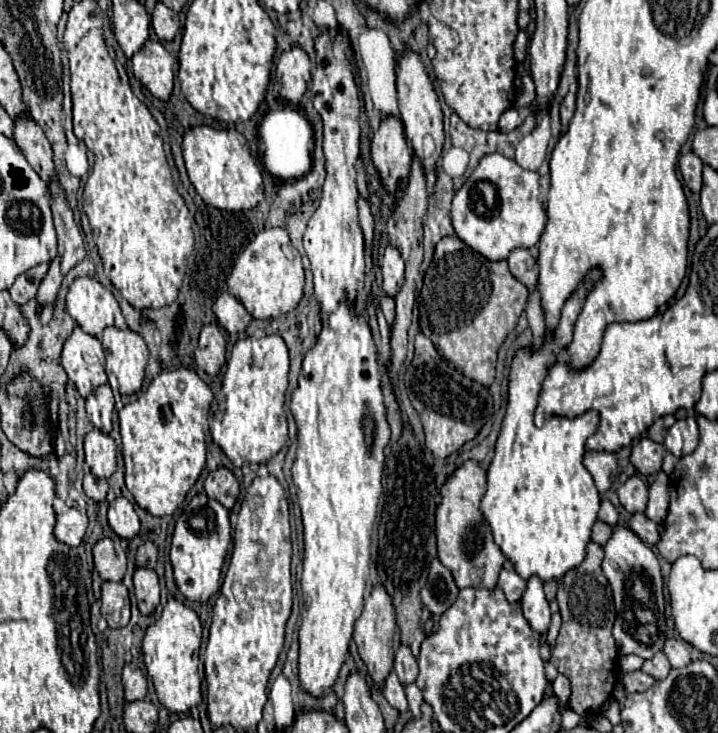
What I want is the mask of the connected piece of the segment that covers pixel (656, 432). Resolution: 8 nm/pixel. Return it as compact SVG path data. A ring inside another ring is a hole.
M662 416L662 418L658 418L658 420L648 428L648 438L662 444L662 442L664 442L664 436L666 436L666 432L668 432L668 428L670 428L674 422L676 422L674 416Z

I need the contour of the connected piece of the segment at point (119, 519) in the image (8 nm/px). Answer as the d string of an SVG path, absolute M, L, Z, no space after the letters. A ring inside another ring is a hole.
M122 496L110 502L108 522L110 522L110 528L122 538L132 538L140 530L140 520L138 520L138 514L134 512L134 506Z

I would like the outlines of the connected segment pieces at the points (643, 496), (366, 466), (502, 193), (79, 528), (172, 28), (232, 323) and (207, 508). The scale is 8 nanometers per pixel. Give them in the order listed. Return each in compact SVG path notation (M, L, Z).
M634 474L618 488L618 496L620 496L620 504L628 512L644 512L648 502L648 484Z
M342 302L338 310L330 314L328 326L320 332L314 348L306 352L298 388L292 392L290 408L298 424L298 452L292 466L292 476L298 488L298 504L304 522L304 612L300 622L298 680L304 692L314 698L322 698L332 690L338 678L338 672L348 656L354 624L362 614L364 584L370 562L370 532L382 494L384 446L390 440L386 408L380 392L374 338L366 320L362 320L362 316L358 316L346 302Z
M486 154L472 176L462 184L452 200L452 226L462 242L486 256L488 260L506 260L514 248L532 248L546 228L546 210L540 202L540 174L520 168L512 158Z
M68 508L66 512L58 514L56 526L54 526L54 536L62 544L77 547L82 543L87 526L88 516L86 513L78 512L76 508Z
M158 2L152 12L152 26L160 40L172 40L178 32L178 14L162 2Z
M224 292L218 296L218 300L214 302L214 314L218 318L218 322L230 332L230 334L236 334L236 332L242 332L252 316L248 314L248 310L244 308L244 304L240 304L238 298L234 298L232 294Z
M204 492L196 494L184 508L182 518L178 518L176 522L170 548L174 580L178 584L178 590L190 602L206 602L220 588L220 572L230 540L228 510L218 500L208 498Z

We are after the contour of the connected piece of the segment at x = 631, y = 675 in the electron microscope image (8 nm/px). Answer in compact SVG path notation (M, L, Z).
M636 670L636 672L624 672L620 676L626 692L644 692L646 688L650 688L656 680L648 674L644 674L642 670Z

